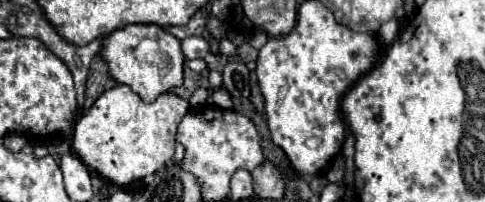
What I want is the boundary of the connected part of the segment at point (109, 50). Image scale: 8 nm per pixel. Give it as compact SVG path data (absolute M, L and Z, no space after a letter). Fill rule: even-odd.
M126 25L106 37L102 57L108 61L110 77L128 85L142 101L150 103L158 95L180 87L184 81L184 55L180 41L158 25Z

